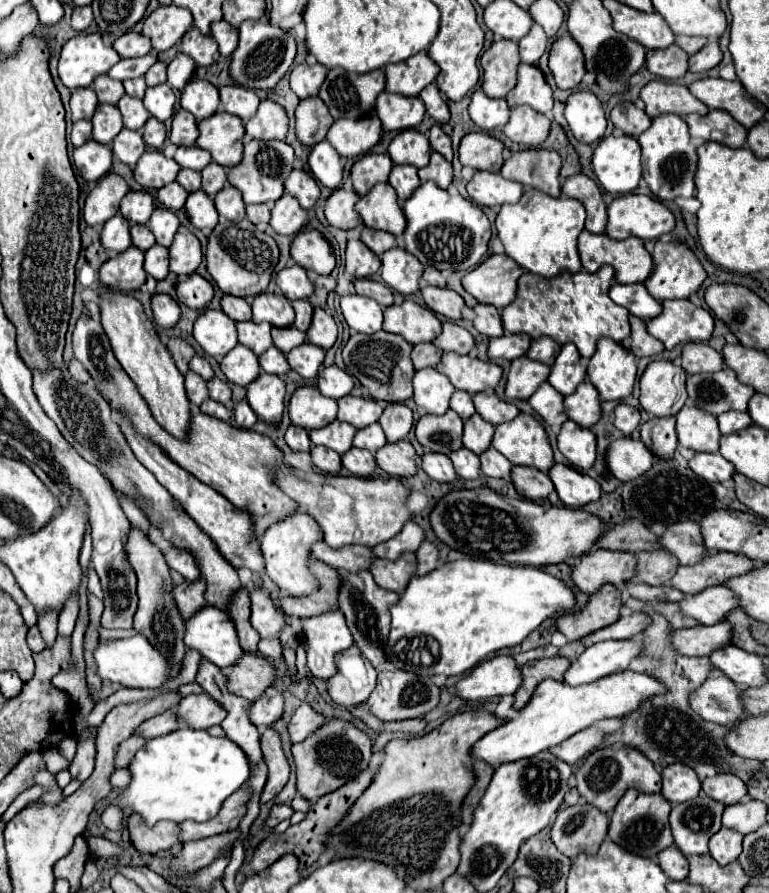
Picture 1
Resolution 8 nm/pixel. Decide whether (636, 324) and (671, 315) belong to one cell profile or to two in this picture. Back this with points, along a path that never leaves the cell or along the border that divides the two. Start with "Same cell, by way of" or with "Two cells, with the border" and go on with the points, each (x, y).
Two cells, with the border (646, 322), (647, 331), (654, 338), (657, 338), (659, 339), (659, 341), (663, 342), (665, 350)

